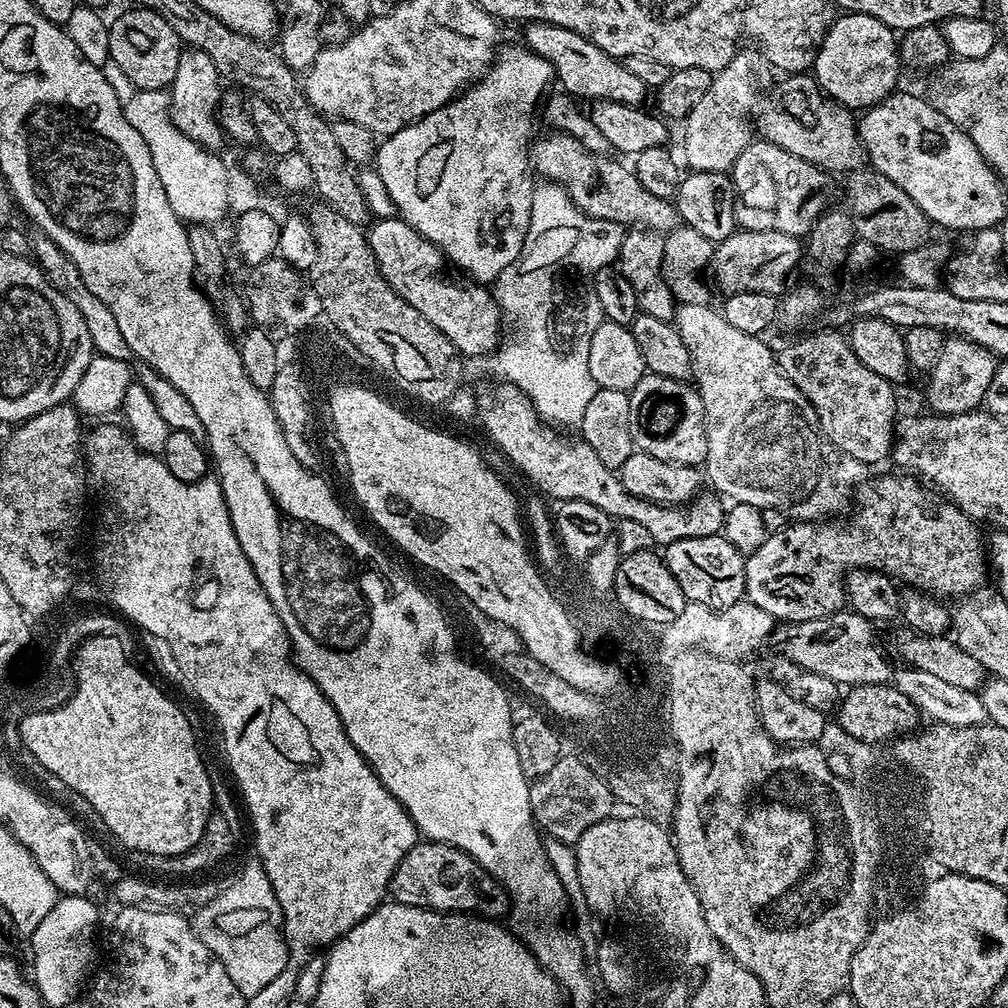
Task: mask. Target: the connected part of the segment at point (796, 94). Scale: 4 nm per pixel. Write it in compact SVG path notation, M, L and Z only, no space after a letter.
M788 74L781 80L784 81L774 85L759 105L754 120L759 135L829 174L849 174L863 169L866 153L858 135L857 117L837 100L824 95L811 75Z

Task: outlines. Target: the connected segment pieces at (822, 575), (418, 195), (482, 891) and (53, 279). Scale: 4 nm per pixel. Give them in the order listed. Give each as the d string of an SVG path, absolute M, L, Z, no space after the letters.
M896 475L900 476L884 476L873 486L872 493L865 498L864 505L861 506L860 513L856 516L856 525L853 528L835 528L832 522L792 522L787 528L769 534L766 542L762 542L762 546L758 546L758 550L754 550L754 554L746 559L746 586L744 587L746 599L754 602L756 606L762 606L762 610L766 610L766 614L770 614L777 622L799 622L829 616L845 607L844 578L846 573L853 568L883 570L897 581L905 580L903 582L905 585L918 588L921 592L927 592L937 598L945 598L944 596L959 598L967 596L969 592L975 592L985 583L984 564L986 568L986 540L985 537L984 540L980 537L980 532L976 529L979 528L977 521L973 520L971 516L967 516L959 506L945 498L939 491L928 486L920 488L921 481L915 475Z
M527 46L519 47L504 49L501 47L491 67L475 83L465 87L456 99L451 100L446 106L426 114L422 119L407 124L405 128L398 130L394 135L381 139L374 161L376 173L382 178L387 193L394 200L399 219L404 220L410 226L414 226L414 230L418 230L418 234L422 234L434 247L440 249L444 254L445 261L451 267L453 264L454 267L461 268L468 275L465 277L471 278L484 286L491 285L500 277L502 270L506 270L506 266L510 266L510 262L514 262L514 258L518 258L518 254L524 245L524 239L530 226L530 206L532 205L534 191L534 172L530 167L530 145L534 140L531 112L535 110L536 103L538 103L537 108L541 103L542 97L545 95L544 87L550 82L553 83L554 80L552 67L550 62L546 62L546 58L534 54Z
M417 842L398 862L388 883L388 896L397 904L445 914L475 914L480 918L508 916L510 901L504 888L470 854L449 844Z
M36 234L31 237L31 241L35 264L43 270L44 276L52 283L54 290L58 290L66 299L74 302L74 306L78 306L82 314L82 322L86 322L86 330L90 330L90 342L93 349L102 356L131 361L132 351L126 338L122 338L122 330L118 330L114 313L110 310L110 306L106 306L106 302L102 302L102 298L97 298L92 293L90 286L86 286L86 282L82 282L82 274L78 274L78 266L70 262L70 254L66 254L66 250L59 248L49 236Z

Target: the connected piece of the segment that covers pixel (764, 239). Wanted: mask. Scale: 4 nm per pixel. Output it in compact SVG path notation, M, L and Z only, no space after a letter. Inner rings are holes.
M737 230L730 234L730 238L715 245L710 276L716 279L717 286L724 294L754 290L776 296L785 291L784 283L788 275L795 270L796 264L798 268L801 260L801 237L774 230Z

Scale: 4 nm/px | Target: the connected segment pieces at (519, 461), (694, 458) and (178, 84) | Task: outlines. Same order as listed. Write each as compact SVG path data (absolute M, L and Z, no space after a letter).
M492 382L489 388L482 390L480 388L476 397L476 406L478 420L484 423L484 428L488 431L489 438L497 444L493 445L507 457L512 468L522 472L549 501L582 500L592 503L593 506L598 506L598 510L602 510L606 515L611 516L613 521L630 519L638 522L647 529L653 545L656 546L667 546L678 542L682 538L706 538L707 536L723 533L726 504L715 491L701 491L693 496L688 503L677 505L655 504L630 494L630 490L626 490L626 486L622 486L619 475L613 469L602 466L598 454L594 454L594 450L590 450L590 446L585 440L582 438L571 440L570 437L563 436L560 433L563 431L557 430L536 413L536 408L530 402L530 398L526 398L526 394L522 394L522 390L518 390L513 384Z
M651 374L644 375L628 393L630 398L630 434L632 443L637 449L654 458L662 458L662 462L675 464L691 464L700 466L708 458L708 439L706 438L706 422L704 421L704 407L700 393L691 383L662 378Z
M185 47L178 58L178 70L174 73L174 82L168 92L168 113L182 134L209 150L220 150L226 144L224 131L220 129L220 121L216 118L221 91L222 77L212 59L202 54L202 50Z

